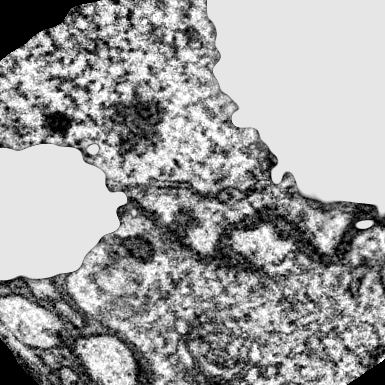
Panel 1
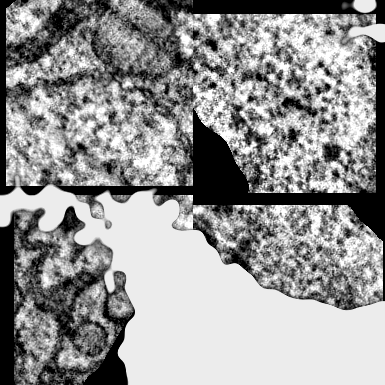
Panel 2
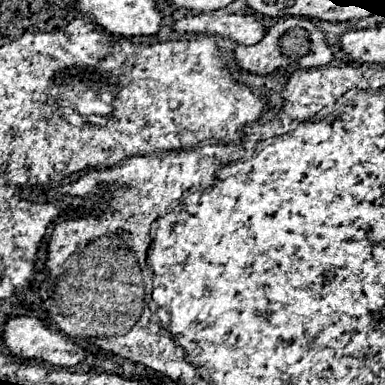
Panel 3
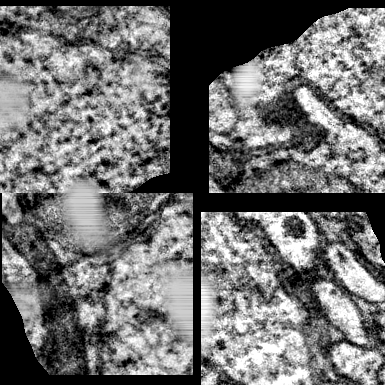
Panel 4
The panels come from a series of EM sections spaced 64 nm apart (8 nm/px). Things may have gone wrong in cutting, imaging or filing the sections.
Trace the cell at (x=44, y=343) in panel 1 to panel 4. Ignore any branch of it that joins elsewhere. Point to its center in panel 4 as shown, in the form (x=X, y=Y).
(x=349, y=268)

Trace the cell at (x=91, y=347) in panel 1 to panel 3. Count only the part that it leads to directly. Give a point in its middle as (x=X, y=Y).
(x=127, y=10)

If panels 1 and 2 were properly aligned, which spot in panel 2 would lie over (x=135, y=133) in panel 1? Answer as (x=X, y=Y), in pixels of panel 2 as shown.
(x=320, y=74)

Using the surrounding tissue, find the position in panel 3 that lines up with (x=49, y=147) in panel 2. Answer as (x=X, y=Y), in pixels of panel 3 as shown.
(x=240, y=324)

